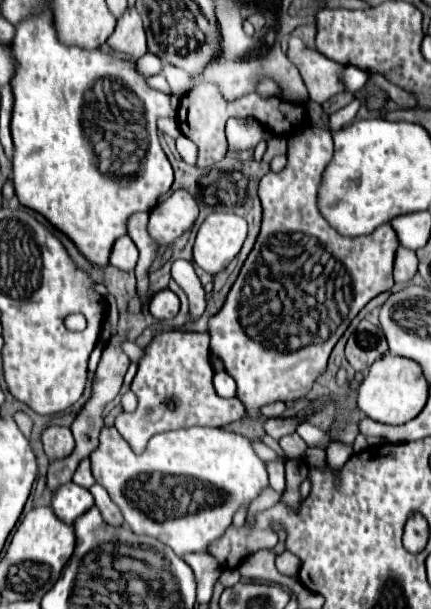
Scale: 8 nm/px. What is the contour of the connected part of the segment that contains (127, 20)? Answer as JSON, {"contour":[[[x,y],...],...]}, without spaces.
{"contour":[[[128,7],[126,13],[122,13],[114,33],[108,39],[108,45],[112,49],[130,53],[134,57],[142,57],[148,51],[146,49],[146,31],[144,31],[142,17],[136,11],[136,7]]]}

